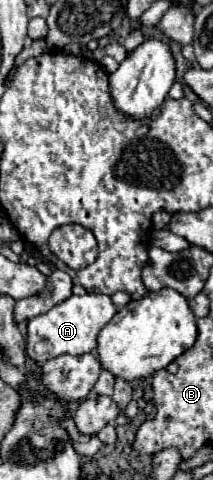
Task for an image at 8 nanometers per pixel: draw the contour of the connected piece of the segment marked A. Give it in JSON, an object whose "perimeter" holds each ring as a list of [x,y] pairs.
{"perimeter":[[[84,294],[84,296],[70,296],[68,300],[60,302],[46,314],[40,314],[28,322],[26,330],[26,354],[36,362],[44,364],[62,354],[88,354],[96,350],[96,338],[102,326],[106,326],[112,316],[118,312],[112,298],[106,294]]]}

